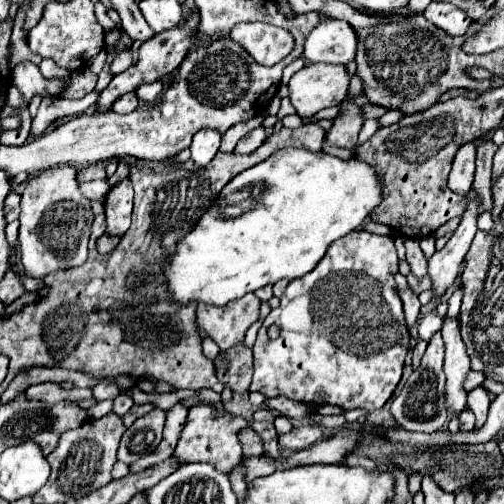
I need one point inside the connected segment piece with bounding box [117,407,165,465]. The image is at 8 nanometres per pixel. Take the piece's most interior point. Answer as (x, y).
(142, 438)

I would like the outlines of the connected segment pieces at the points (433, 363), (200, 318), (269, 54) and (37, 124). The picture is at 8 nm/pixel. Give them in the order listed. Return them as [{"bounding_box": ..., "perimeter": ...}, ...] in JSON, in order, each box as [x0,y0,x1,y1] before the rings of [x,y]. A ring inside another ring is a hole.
[{"bounding_box":[391,333,447,433],"perimeter":[[[435,333],[429,341],[429,347],[421,359],[419,369],[413,371],[401,393],[391,403],[391,413],[395,415],[397,423],[405,431],[421,431],[421,433],[435,433],[447,421],[445,409],[445,373],[443,373],[443,359],[445,359],[445,345],[441,333]]]},{"bounding_box":[197,293,259,349],"perimeter":[[[247,293],[223,307],[197,305],[197,327],[205,331],[221,349],[243,343],[245,331],[259,319],[259,297]]]},{"bounding_box":[229,23,293,67],"perimeter":[[[239,23],[231,29],[229,39],[239,43],[259,65],[265,67],[285,59],[293,45],[293,37],[287,33],[287,29],[279,29],[267,23]]]},{"bounding_box":[31,91,100,137],"perimeter":[[[92,91],[91,95],[79,99],[79,101],[73,101],[73,99],[43,99],[41,101],[41,107],[39,107],[39,113],[37,117],[33,119],[33,125],[31,125],[31,135],[39,137],[41,133],[47,131],[47,127],[59,119],[65,119],[65,117],[73,117],[73,115],[79,115],[79,113],[85,113],[97,99],[99,99],[100,92]]]}]

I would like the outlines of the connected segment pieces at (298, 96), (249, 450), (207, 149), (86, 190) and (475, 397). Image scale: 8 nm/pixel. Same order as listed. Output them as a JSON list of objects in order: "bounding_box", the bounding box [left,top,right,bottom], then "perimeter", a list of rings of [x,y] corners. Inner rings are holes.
[{"bounding_box":[289,65,349,117],"perimeter":[[[305,65],[289,81],[289,99],[299,117],[315,117],[321,109],[341,105],[349,89],[343,65]]]},{"bounding_box":[239,429,265,457],"perimeter":[[[245,429],[243,433],[239,433],[239,439],[243,441],[243,455],[245,457],[249,457],[249,455],[257,455],[257,457],[265,455],[263,441],[261,441],[261,437],[255,431]]]},{"bounding_box":[191,129,221,167],"perimeter":[[[201,129],[199,133],[195,133],[193,143],[191,143],[191,159],[195,161],[195,165],[205,167],[211,163],[211,159],[215,157],[215,153],[219,151],[221,145],[221,133],[215,129]]]},{"bounding_box":[81,181,109,203],"perimeter":[[[91,181],[91,183],[81,183],[81,189],[83,189],[83,195],[87,199],[93,199],[93,201],[99,201],[103,203],[105,201],[105,195],[109,193],[109,183],[107,181]]]},{"bounding_box":[467,387,489,429],"perimeter":[[[483,387],[473,389],[469,393],[469,397],[467,397],[467,405],[475,413],[475,417],[477,417],[477,423],[475,423],[477,429],[481,429],[485,419],[487,419],[487,411],[489,411],[489,393]]]}]

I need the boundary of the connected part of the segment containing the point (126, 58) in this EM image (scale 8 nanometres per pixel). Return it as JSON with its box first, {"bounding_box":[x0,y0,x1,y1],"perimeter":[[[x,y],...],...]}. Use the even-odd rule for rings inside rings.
{"bounding_box":[109,51,133,77],"perimeter":[[[123,51],[123,53],[119,53],[119,55],[113,59],[113,63],[109,65],[109,73],[111,73],[113,77],[119,75],[119,73],[123,73],[123,71],[127,71],[127,69],[133,65],[131,53],[133,53],[133,51]]]}

